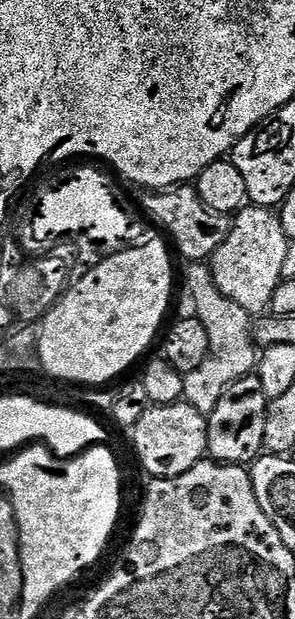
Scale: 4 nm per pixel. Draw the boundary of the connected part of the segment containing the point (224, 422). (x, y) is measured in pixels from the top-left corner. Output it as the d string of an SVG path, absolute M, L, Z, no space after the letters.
M253 372L234 380L222 392L208 420L207 457L214 462L225 462L231 466L247 467L261 457L264 450L266 416L270 399L262 392L259 373Z

